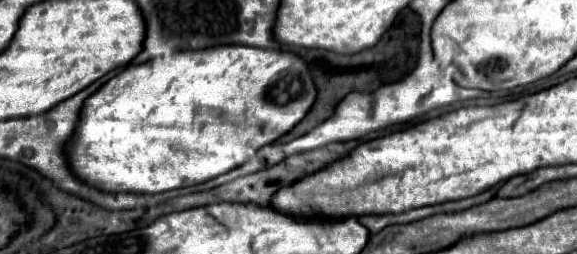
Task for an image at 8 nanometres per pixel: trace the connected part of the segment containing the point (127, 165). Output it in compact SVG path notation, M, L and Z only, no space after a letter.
M211 46L209 50L177 50L153 62L129 64L87 98L75 140L67 154L73 172L87 184L107 192L147 192L185 188L221 176L245 164L261 146L281 138L311 110L317 88L305 62L283 50L253 46Z

